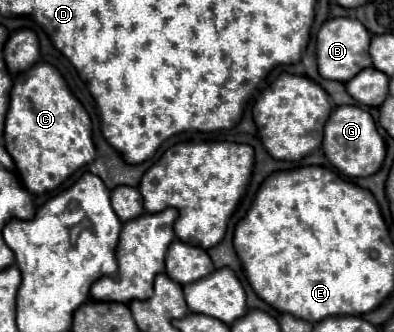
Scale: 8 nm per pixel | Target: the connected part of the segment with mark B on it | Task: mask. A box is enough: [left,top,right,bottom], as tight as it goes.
[317,17,371,83]

